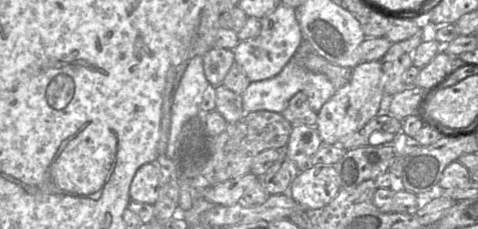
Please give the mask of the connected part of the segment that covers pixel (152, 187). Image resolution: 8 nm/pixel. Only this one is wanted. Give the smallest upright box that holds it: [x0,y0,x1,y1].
[129,163,160,204]

